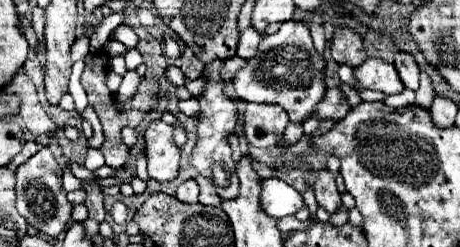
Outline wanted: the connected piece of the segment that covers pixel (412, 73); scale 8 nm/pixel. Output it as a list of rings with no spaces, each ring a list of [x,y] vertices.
[[[399,53],[395,57],[395,67],[399,71],[399,77],[407,89],[417,91],[419,89],[419,67],[411,53]]]

